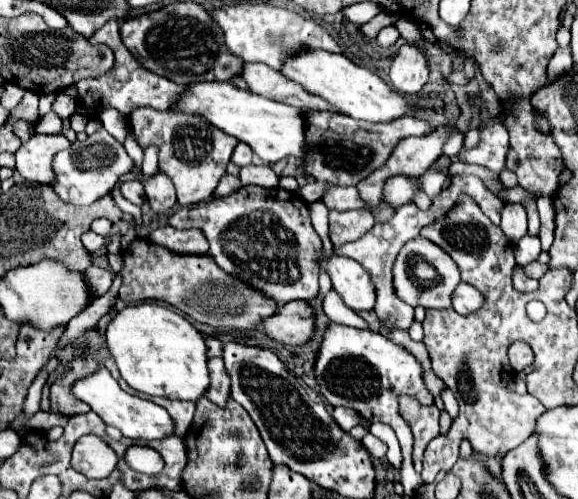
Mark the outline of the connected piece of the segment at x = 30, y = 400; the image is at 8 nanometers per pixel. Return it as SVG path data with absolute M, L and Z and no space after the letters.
M43 368L43 370L39 372L39 376L35 378L35 382L31 384L31 388L29 388L29 394L27 394L27 398L25 398L25 406L23 406L23 412L25 412L25 416L31 416L31 414L39 412L41 390L43 390L43 384L45 384L45 380L47 380L47 370Z

